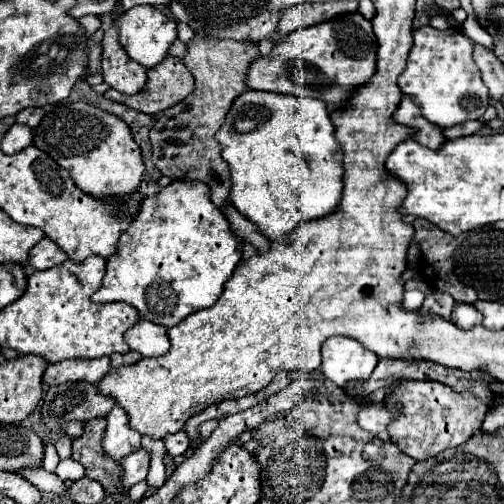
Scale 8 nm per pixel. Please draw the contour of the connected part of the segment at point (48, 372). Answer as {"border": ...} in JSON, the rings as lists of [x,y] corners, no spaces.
{"border":[[[109,357],[99,359],[67,359],[49,363],[43,373],[43,383],[61,385],[67,381],[99,383],[109,373]]]}

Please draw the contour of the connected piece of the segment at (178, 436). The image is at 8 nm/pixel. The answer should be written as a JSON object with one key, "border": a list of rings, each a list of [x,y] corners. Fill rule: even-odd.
{"border":[[[179,431],[179,433],[173,433],[173,435],[167,435],[163,441],[165,441],[167,453],[169,453],[171,457],[183,455],[183,453],[189,449],[189,445],[191,445],[191,441],[189,441],[189,437],[187,437],[185,431]]]}

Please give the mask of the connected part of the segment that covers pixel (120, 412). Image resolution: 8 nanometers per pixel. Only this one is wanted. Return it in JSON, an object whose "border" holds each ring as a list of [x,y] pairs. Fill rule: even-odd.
{"border":[[[115,405],[107,415],[107,433],[103,447],[113,459],[123,459],[141,447],[141,434],[129,427],[129,415],[119,405]]]}

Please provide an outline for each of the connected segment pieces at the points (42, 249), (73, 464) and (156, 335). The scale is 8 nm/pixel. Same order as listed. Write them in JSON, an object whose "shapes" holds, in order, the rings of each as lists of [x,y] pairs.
{"shapes":[[[[43,237],[31,251],[29,251],[29,267],[31,269],[49,269],[55,267],[59,263],[67,261],[65,255],[61,255],[61,251],[57,251],[57,247],[53,247],[53,241],[49,241],[47,237]]],[[[73,459],[61,460],[56,468],[55,473],[62,479],[70,479],[76,481],[85,475],[85,469]]],[[[143,319],[125,333],[125,341],[131,351],[137,351],[143,357],[161,357],[169,351],[167,329],[145,323]]]]}

